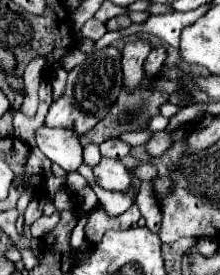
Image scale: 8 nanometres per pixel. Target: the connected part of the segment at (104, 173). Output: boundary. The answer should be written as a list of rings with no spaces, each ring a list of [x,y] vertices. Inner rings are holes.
[[[101,159],[101,163],[93,169],[93,175],[97,179],[97,185],[107,191],[119,191],[119,193],[129,191],[131,177],[121,161]]]

